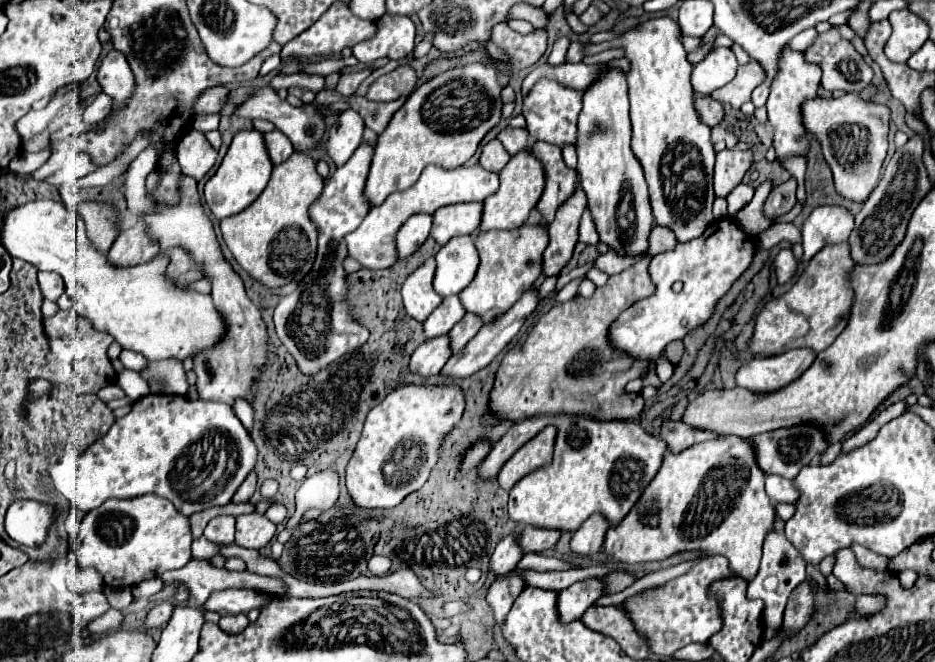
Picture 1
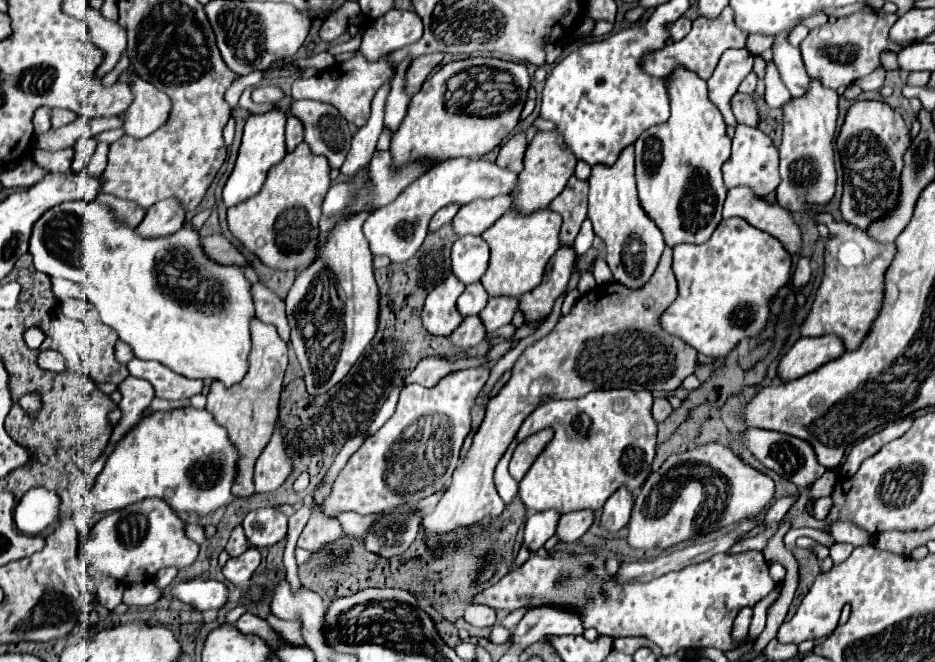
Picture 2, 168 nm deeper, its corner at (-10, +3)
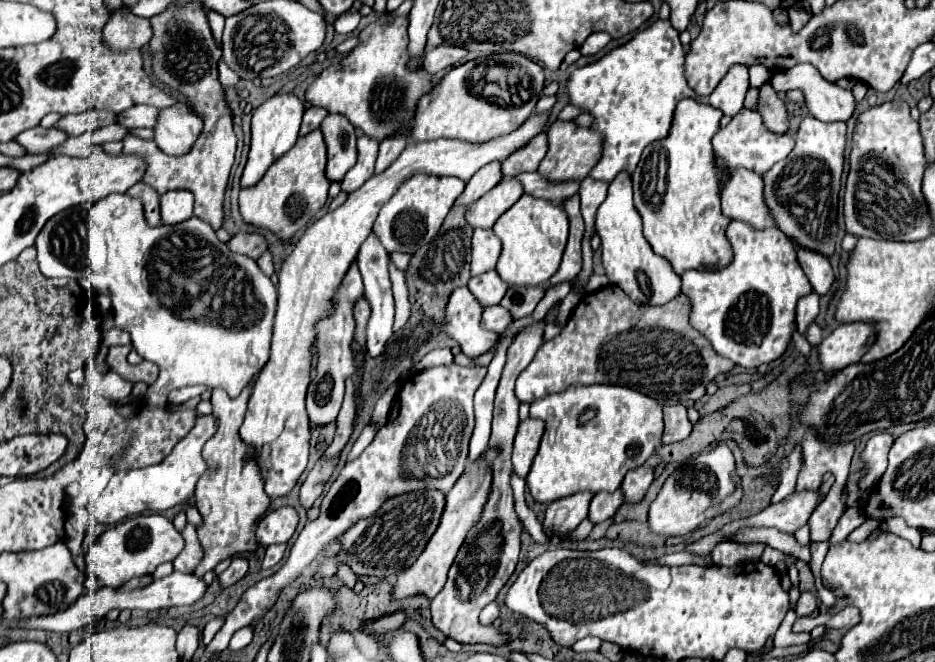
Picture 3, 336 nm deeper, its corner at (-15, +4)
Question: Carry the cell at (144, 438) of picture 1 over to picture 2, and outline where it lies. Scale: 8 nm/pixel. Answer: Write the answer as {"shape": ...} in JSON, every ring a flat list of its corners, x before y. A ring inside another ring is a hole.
{"shape":[[193,406,169,412,155,412,147,420,141,420,125,438,117,442,117,448,109,456,103,472,97,476,93,488,97,512,113,512,129,504,141,502,145,498,161,498,175,512,209,514,219,506,227,506,229,502,233,502,235,496,231,492,231,486,237,474,237,460,239,454,235,446,229,442,227,430,215,424,211,412,197,410]]}

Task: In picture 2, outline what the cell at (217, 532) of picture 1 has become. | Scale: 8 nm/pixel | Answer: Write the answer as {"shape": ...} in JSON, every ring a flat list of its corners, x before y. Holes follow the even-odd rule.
{"shape":[[239,526,239,528,235,528,235,530,233,530,233,534,231,534,231,538,229,538,229,542,227,542,225,550,227,550,227,554,229,554,229,556,241,556,247,548,249,548,247,538,241,534,241,526]]}

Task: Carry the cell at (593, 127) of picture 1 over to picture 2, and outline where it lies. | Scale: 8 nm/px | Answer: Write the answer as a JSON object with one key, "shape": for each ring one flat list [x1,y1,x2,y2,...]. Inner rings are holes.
{"shape":[[633,146,625,148,613,166,593,166,589,186,591,190,587,218,593,224,593,232,605,242,605,262,611,268,613,280,627,288,643,288,643,284,647,284,659,264,665,242,659,228,651,224,651,218,643,212,639,204]]}

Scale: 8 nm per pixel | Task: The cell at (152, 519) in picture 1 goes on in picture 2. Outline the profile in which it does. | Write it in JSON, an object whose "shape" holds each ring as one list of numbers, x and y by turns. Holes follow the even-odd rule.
{"shape":[[143,500,123,510,103,516,89,534,85,552,95,560,99,572,123,582,149,582,155,572,167,566,185,568,193,564,199,554,199,546,183,532,183,520,163,500]]}

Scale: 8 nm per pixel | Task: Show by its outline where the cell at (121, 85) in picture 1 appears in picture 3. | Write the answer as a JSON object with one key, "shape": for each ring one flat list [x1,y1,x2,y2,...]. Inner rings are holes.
{"shape":[[178,101,166,109,160,109,158,121,152,127,154,143,168,155,182,155,188,151,200,133,200,117,192,113,186,103]]}

